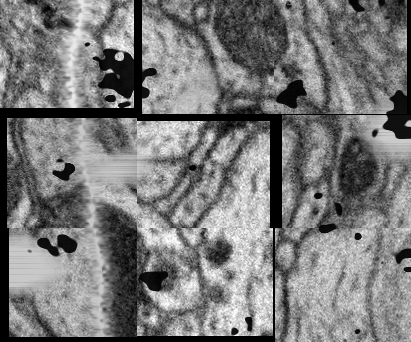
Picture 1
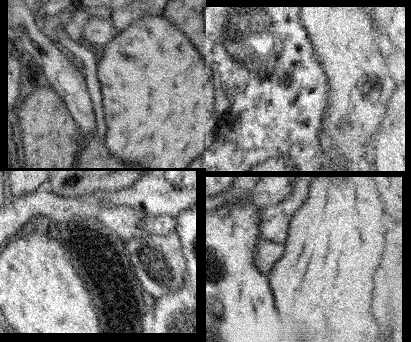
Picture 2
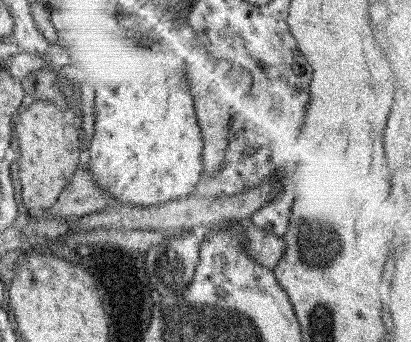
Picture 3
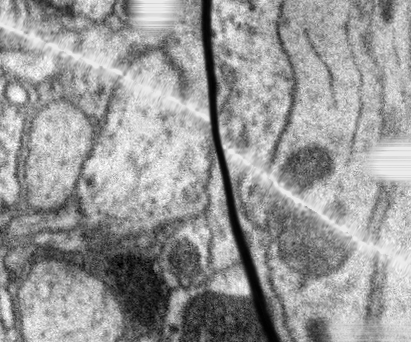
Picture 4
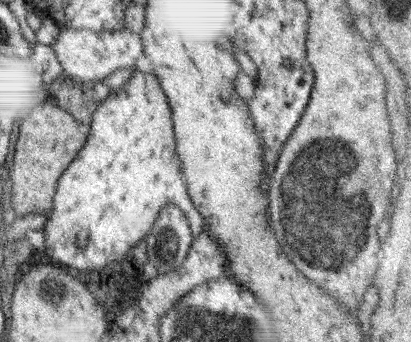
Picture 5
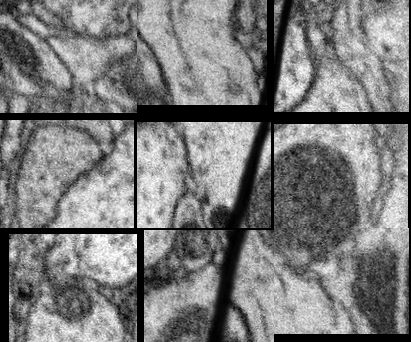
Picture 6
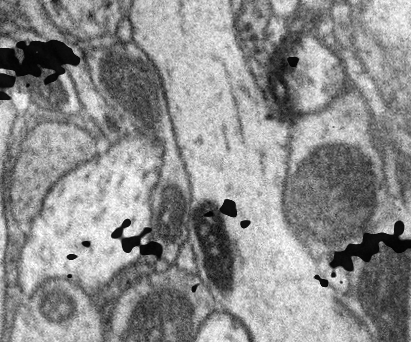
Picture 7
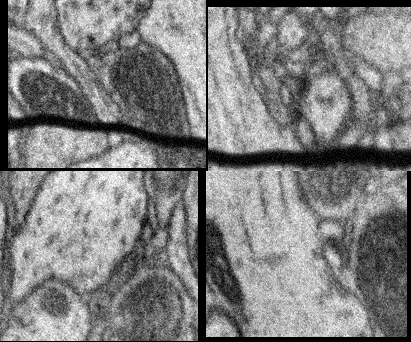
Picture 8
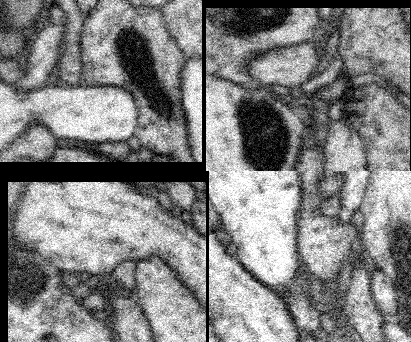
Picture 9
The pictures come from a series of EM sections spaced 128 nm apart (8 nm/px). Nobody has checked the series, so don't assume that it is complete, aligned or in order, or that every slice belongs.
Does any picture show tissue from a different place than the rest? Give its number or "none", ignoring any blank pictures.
9

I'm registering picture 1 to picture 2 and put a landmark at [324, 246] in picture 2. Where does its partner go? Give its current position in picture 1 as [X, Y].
[332, 237]

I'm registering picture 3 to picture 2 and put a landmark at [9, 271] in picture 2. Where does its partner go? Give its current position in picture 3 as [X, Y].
[24, 278]

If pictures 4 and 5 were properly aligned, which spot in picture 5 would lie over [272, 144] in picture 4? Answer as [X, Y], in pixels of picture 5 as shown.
[286, 144]

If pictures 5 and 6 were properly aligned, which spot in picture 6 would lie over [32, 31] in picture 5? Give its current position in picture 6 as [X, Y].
[40, 30]

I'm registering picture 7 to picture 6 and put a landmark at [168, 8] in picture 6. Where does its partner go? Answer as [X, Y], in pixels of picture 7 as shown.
[163, 16]

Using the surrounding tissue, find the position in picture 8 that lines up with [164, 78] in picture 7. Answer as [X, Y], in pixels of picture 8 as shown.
[176, 83]

